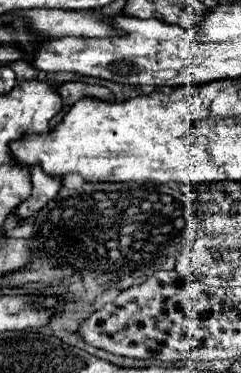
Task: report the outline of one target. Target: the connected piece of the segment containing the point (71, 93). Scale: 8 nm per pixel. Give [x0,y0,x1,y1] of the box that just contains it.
[59,81,115,105]

